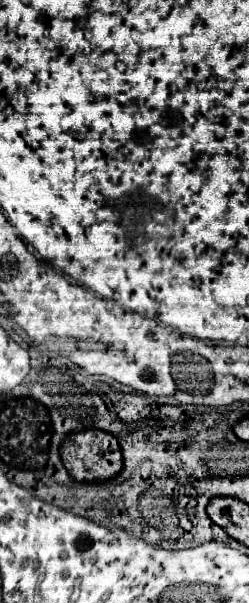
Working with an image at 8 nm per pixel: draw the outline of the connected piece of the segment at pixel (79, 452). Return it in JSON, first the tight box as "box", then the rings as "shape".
{"box":[60,429,124,483],"shape":[[[88,429],[88,431],[68,435],[66,441],[62,443],[60,451],[62,451],[62,463],[64,463],[66,471],[76,481],[86,481],[86,483],[88,481],[108,481],[108,479],[116,477],[120,473],[120,469],[124,467],[118,441],[110,433],[104,433],[98,429]]]}

